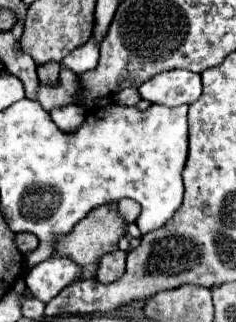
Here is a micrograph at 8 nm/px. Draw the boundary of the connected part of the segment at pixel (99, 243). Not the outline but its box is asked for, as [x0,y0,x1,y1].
[55,206,127,278]

